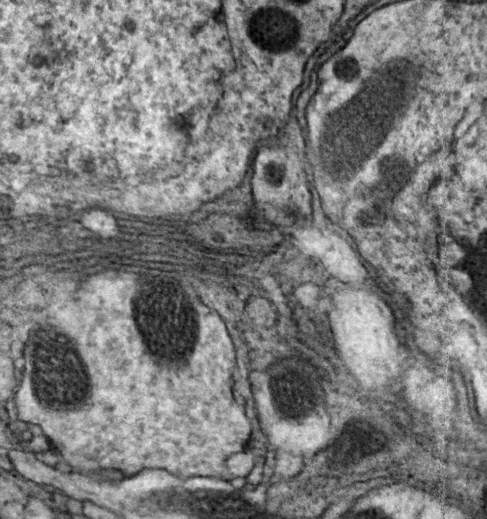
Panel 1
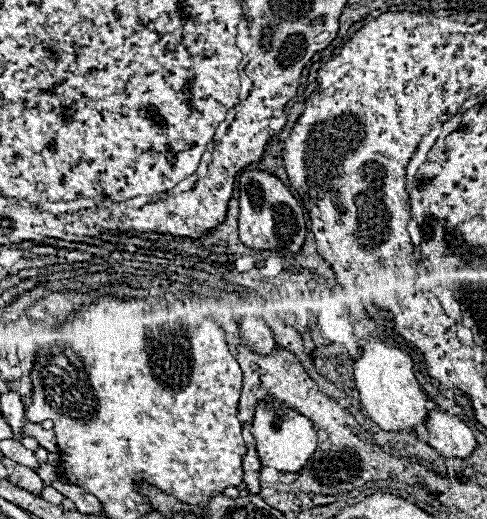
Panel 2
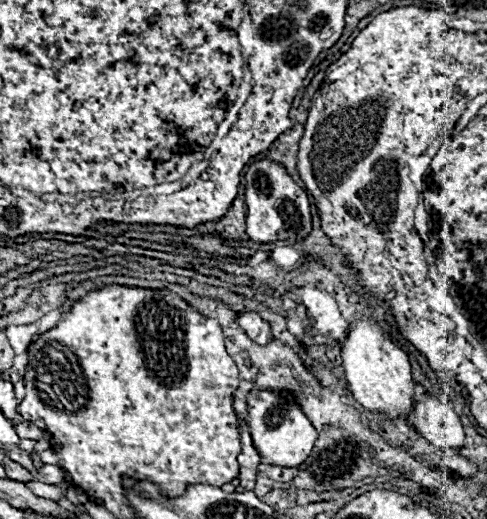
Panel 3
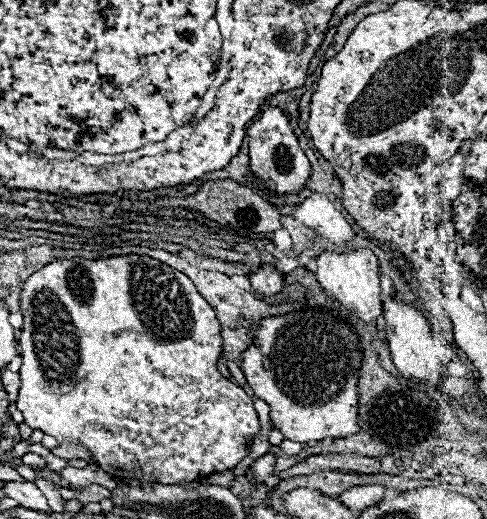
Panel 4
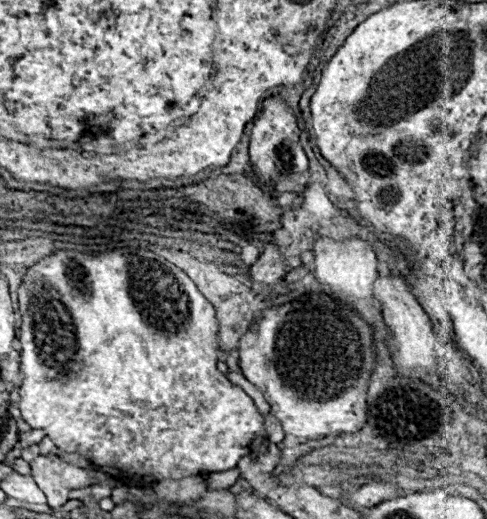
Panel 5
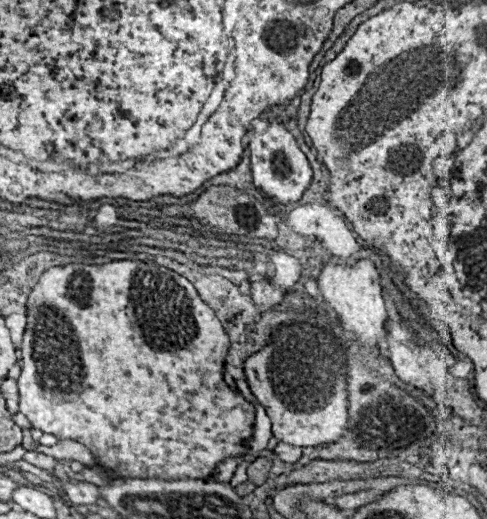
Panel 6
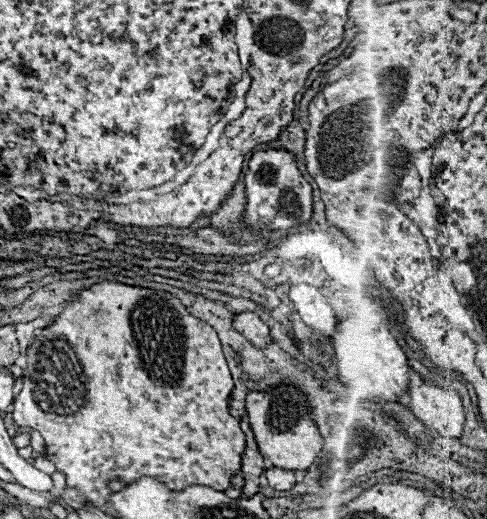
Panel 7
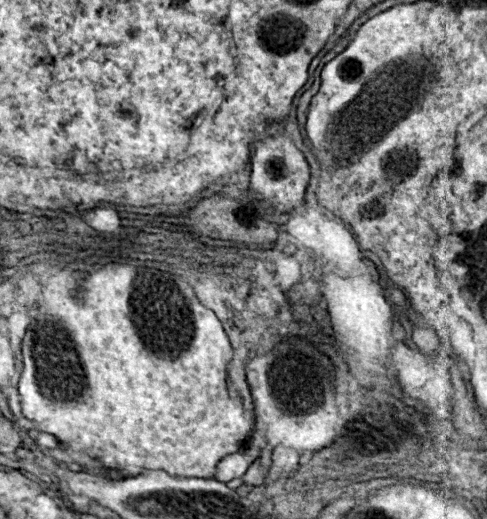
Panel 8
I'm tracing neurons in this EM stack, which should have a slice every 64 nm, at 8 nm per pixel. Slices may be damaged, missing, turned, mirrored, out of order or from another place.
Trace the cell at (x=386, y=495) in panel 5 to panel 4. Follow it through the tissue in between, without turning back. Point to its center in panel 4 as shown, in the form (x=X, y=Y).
(x=359, y=498)

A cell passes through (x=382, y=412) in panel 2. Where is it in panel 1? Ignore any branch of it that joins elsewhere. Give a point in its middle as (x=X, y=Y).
(x=362, y=323)

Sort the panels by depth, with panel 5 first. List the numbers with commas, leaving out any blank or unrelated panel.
5, 4, 6, 8, 1, 7, 3, 2

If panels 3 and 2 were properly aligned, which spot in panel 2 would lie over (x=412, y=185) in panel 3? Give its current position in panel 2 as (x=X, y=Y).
(x=406, y=185)

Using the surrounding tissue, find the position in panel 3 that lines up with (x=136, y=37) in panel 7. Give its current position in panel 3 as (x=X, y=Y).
(x=138, y=32)

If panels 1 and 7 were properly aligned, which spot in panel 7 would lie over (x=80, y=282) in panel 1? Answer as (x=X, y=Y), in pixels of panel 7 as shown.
(x=84, y=284)

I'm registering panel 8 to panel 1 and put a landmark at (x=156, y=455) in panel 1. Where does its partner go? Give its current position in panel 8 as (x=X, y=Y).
(x=155, y=456)

